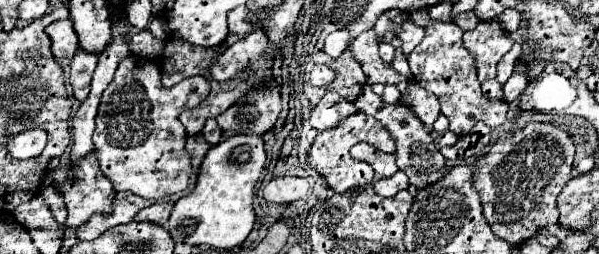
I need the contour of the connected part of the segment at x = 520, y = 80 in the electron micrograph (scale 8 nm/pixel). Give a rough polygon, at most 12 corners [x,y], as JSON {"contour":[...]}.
{"contour":[[519,67],[503,85],[503,99],[515,101],[527,87],[527,75]]}

